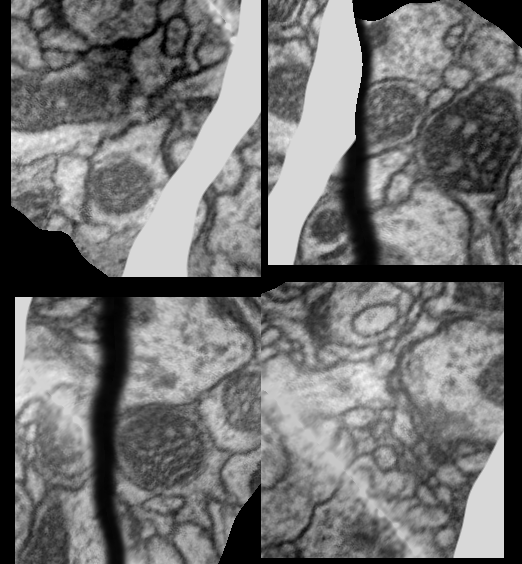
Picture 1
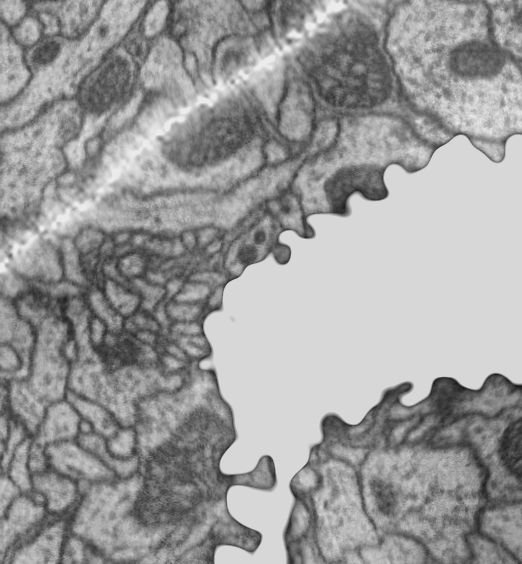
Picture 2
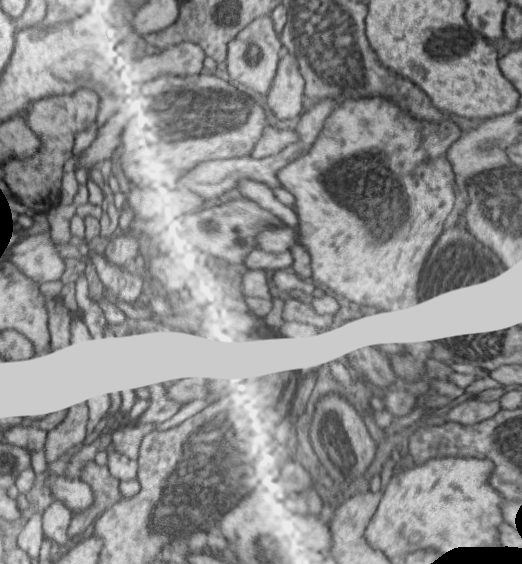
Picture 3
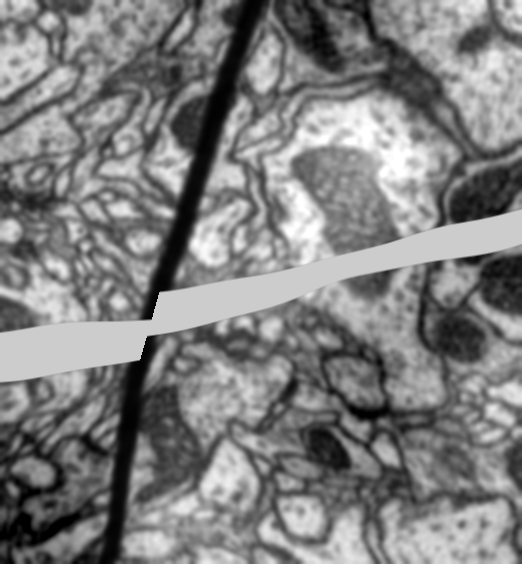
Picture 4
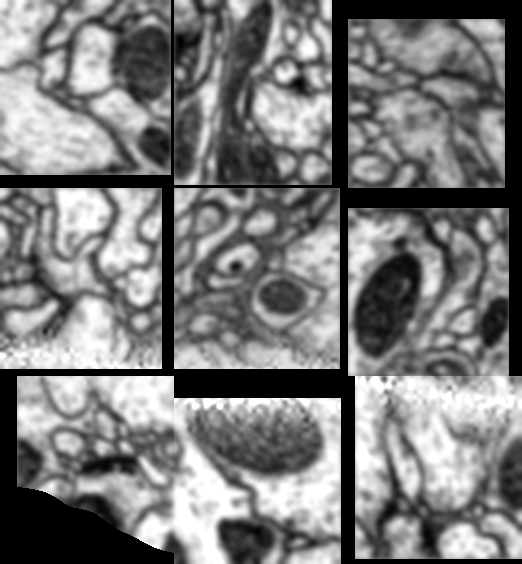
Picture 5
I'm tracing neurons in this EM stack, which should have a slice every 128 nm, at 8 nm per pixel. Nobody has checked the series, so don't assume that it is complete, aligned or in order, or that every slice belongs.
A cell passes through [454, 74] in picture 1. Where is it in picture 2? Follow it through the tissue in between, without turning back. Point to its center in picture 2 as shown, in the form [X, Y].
[253, 0]

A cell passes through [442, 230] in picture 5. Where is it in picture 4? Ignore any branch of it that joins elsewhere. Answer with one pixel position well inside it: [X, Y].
[128, 139]

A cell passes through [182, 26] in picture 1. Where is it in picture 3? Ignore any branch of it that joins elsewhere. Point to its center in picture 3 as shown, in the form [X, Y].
[188, 471]

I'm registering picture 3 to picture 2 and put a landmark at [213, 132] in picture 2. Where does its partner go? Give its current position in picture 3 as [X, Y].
[192, 123]

